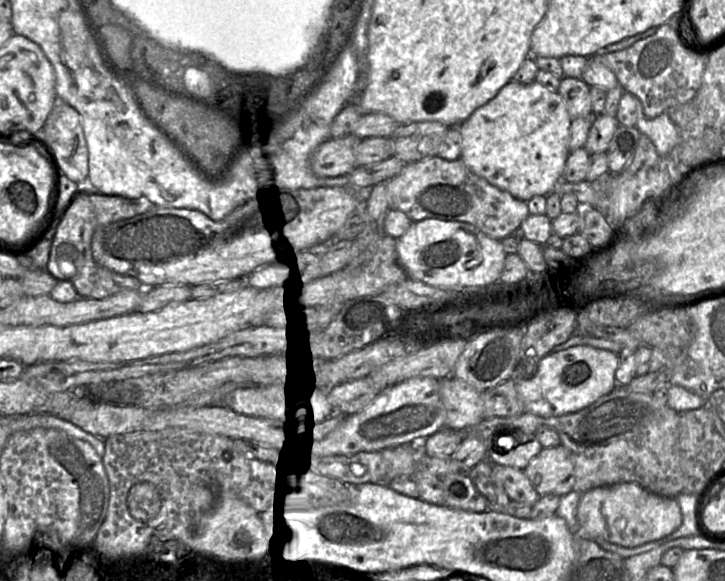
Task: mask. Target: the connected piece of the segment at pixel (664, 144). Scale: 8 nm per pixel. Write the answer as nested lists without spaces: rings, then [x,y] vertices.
[[[636,99],[636,127],[654,144],[660,156],[667,156],[678,144],[679,130],[665,111],[655,118],[646,117],[641,101]]]

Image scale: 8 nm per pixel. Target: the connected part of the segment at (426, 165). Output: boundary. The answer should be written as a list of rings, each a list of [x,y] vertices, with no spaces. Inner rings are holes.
[[[437,155],[408,163],[397,176],[382,183],[386,183],[389,208],[393,207],[404,212],[413,222],[428,218],[465,222],[499,241],[519,229],[523,220],[529,215],[525,201],[515,198],[510,193],[493,186],[484,178],[474,174],[462,158],[445,160]]]

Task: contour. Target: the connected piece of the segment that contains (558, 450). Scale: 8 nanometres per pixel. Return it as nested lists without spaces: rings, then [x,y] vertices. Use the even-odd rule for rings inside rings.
[[[561,444],[543,448],[523,470],[540,496],[563,496],[573,490],[574,462],[569,451]]]

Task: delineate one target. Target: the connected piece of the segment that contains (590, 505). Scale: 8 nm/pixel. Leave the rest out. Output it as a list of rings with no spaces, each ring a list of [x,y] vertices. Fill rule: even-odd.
[[[619,483],[582,493],[577,520],[581,537],[603,538],[623,547],[637,547],[676,531],[682,524],[682,512],[675,497],[654,494],[637,483]]]

